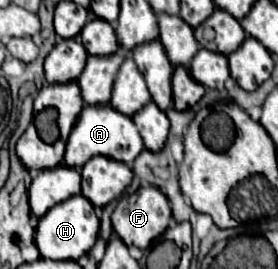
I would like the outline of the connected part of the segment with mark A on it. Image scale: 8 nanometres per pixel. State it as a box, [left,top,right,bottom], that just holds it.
[65,105,143,169]

